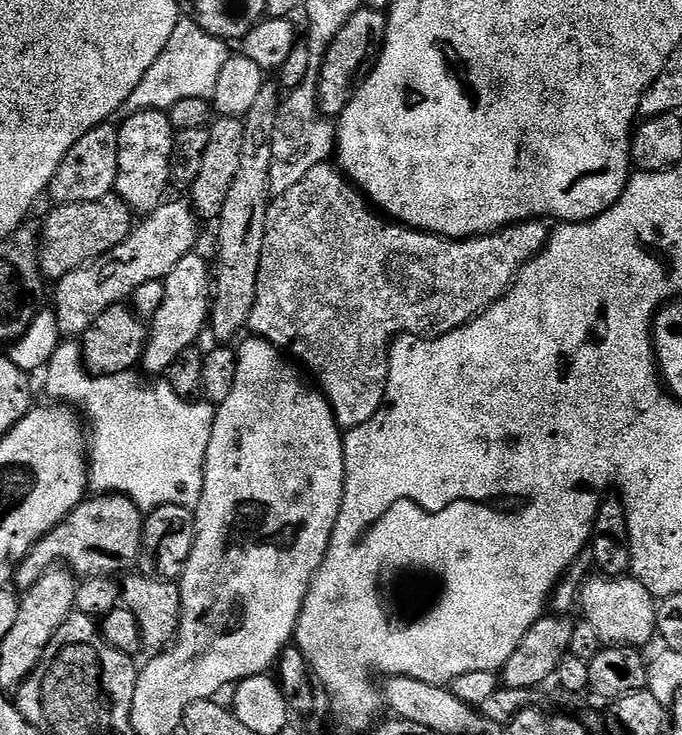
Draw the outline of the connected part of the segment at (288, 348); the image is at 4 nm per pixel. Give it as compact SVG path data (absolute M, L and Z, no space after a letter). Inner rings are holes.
M328 162L318 164L296 186L269 203L266 242L262 242L262 262L258 266L258 290L254 298L254 310L248 319L248 328L253 337L269 340L281 352L291 354L301 365L304 363L316 375L315 383L327 398L328 405L336 416L336 423L344 430L357 428L370 422L384 406L384 395L388 389L388 350L392 341L403 335L421 338L445 336L454 329L461 328L463 324L475 320L485 308L504 297L504 293L512 287L517 274L524 269L525 264L544 249L549 235L550 228L544 220L526 220L523 224L509 224L498 232L492 232L488 236L473 236L471 240L448 240L444 236L435 236L433 232L419 232L416 228L393 222L381 215L339 167Z

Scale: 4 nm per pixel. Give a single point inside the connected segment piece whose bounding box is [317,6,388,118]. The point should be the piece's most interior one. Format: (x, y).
(355, 51)

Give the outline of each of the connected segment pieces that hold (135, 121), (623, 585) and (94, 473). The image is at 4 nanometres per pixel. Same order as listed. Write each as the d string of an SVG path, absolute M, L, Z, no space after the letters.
M139 111L138 114L125 117L117 132L119 134L119 166L114 181L115 193L127 202L128 207L135 213L145 216L159 208L165 201L166 190L169 191L170 162L172 161L175 128L165 111Z
M596 574L584 581L583 587L579 592L578 608L582 610L583 619L590 622L590 626L594 626L594 630L598 630L601 641L608 646L627 646L629 648L640 648L648 644L657 635L656 630L656 610L658 604L654 597L650 594L650 590L646 590L646 586L642 586L642 582L638 582L631 575L617 575L613 578L611 575Z
M61 342L57 346L56 353L53 354L52 360L49 361L49 363L46 367L46 374L48 374L48 381L45 382L44 388L46 391L49 392L50 395L53 396L54 399L56 399L53 401L59 402L61 405L64 405L64 406L71 406L73 409L84 408L85 414L88 415L89 421L87 420L87 423L90 425L90 463L88 465L88 483L89 483L91 491L93 493L96 493L96 494L119 494L121 496L128 496L142 510L151 510L151 509L157 508L158 506L162 506L163 504L173 504L174 506L182 506L183 508L195 509L196 504L202 498L202 486L204 485L204 463L206 462L206 450L210 446L210 434L212 433L212 423L214 422L214 418L216 417L213 405L211 403L204 402L204 404L196 404L196 403L200 403L200 402L193 402L191 399L185 398L183 396L179 396L179 394L177 394L177 392L172 388L171 384L169 384L167 382L153 383L156 385L154 385L153 388L151 388L150 385L143 384L143 382L140 381L138 377L136 377L137 373L135 371L123 372L122 374L118 374L117 376L89 376L87 370L85 370L85 368L84 368L84 359L82 359L82 357L80 356L79 343L76 343L76 342Z

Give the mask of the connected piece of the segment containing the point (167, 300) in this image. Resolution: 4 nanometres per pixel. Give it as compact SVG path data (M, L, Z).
M199 251L189 252L174 270L163 281L165 294L157 312L150 317L148 329L148 345L144 351L142 368L152 378L160 378L167 373L169 366L178 359L185 350L193 347L200 335L205 335L210 324L212 298L214 295L214 272L210 264L199 256Z

